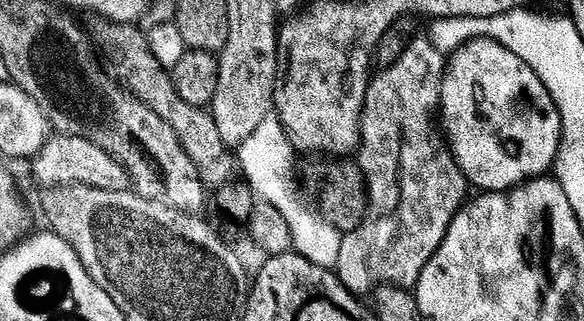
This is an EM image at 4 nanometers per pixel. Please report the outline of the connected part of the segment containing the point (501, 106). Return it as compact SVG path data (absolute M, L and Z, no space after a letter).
M477 37L471 41L464 42L459 49L455 50L447 58L444 78L440 83L440 108L438 113L442 118L443 136L449 144L452 154L456 156L458 167L463 171L469 182L475 188L477 185L480 191L507 191L515 189L518 185L523 185L526 181L535 181L536 178L545 176L555 166L560 157L560 147L566 131L562 127L560 112L550 95L550 91L546 91L542 79L538 79L538 75L534 70L522 59L518 59L518 55L514 55L514 51L502 47L497 41L492 41L488 37Z

